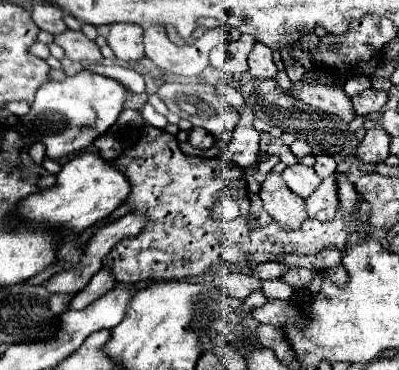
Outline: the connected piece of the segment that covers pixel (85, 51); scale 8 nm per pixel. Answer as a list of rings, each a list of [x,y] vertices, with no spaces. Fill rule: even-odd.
[[[67,30],[61,36],[55,36],[55,44],[59,44],[65,50],[65,56],[69,60],[75,60],[75,62],[81,62],[81,64],[103,62],[99,46],[93,40],[89,40],[83,32]]]

